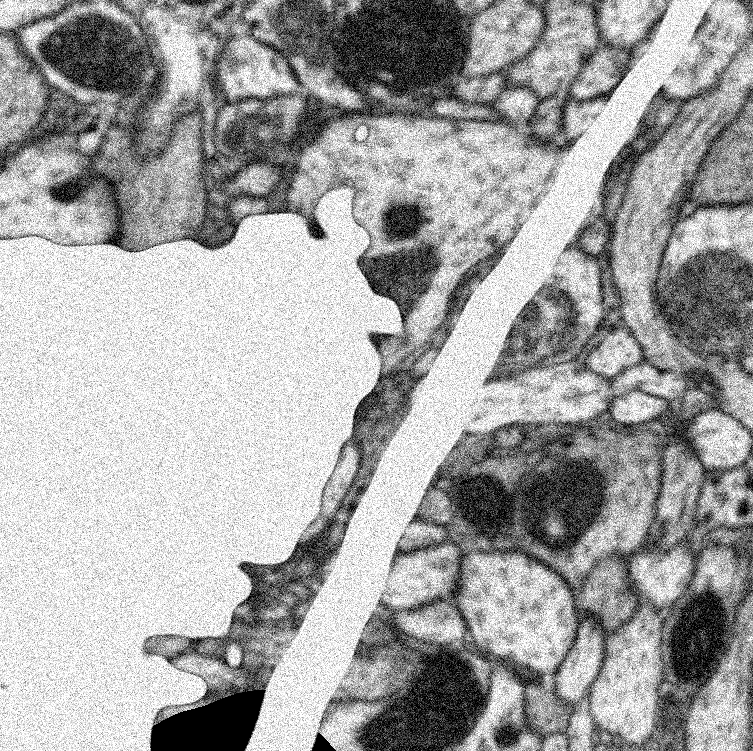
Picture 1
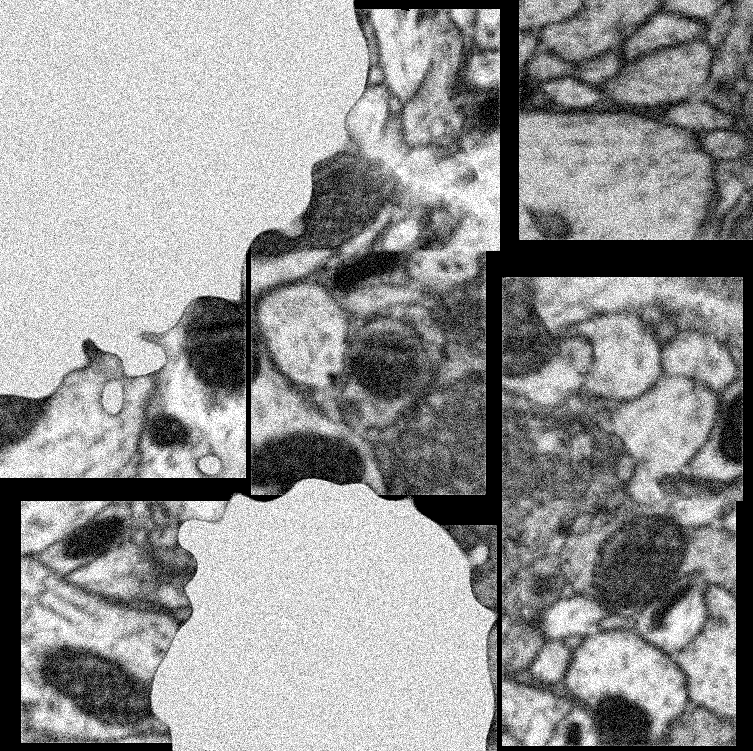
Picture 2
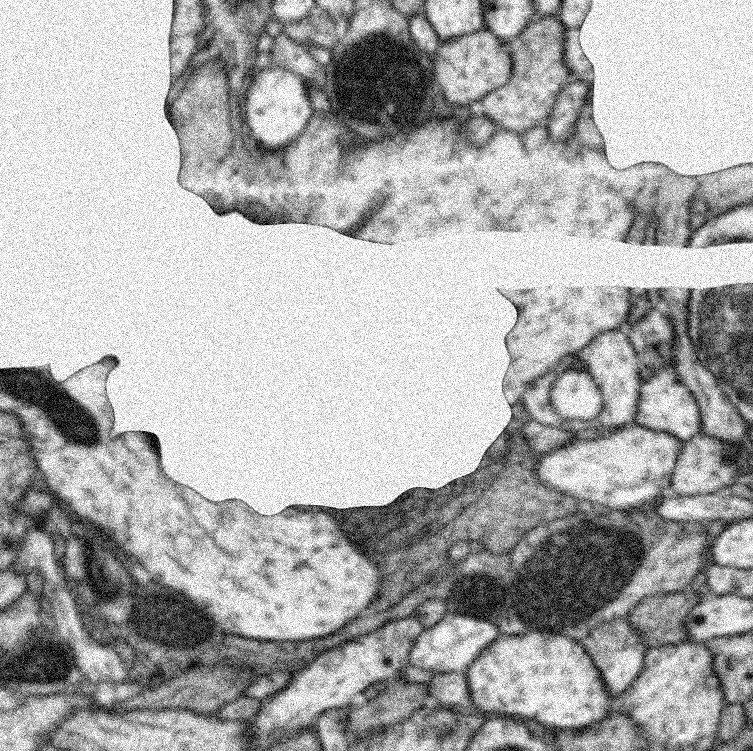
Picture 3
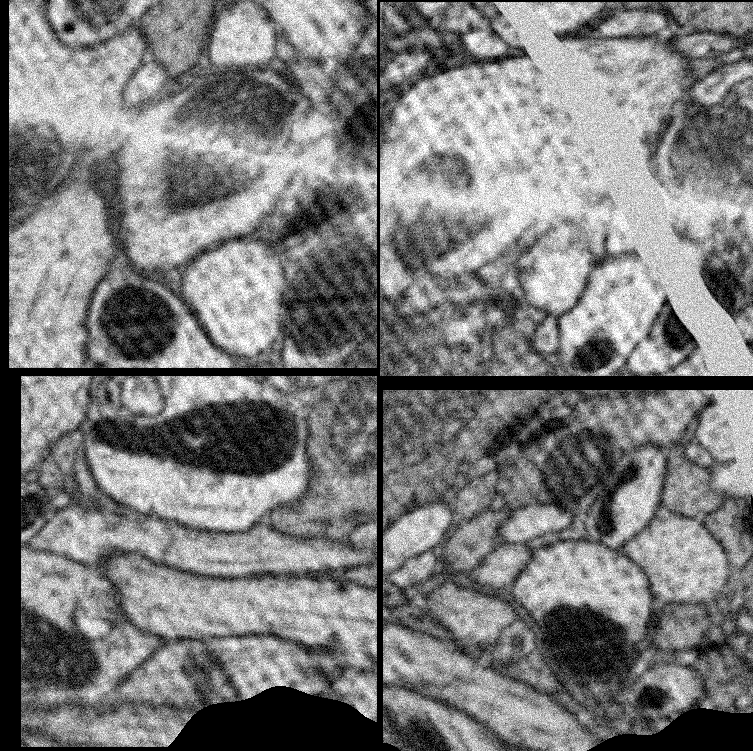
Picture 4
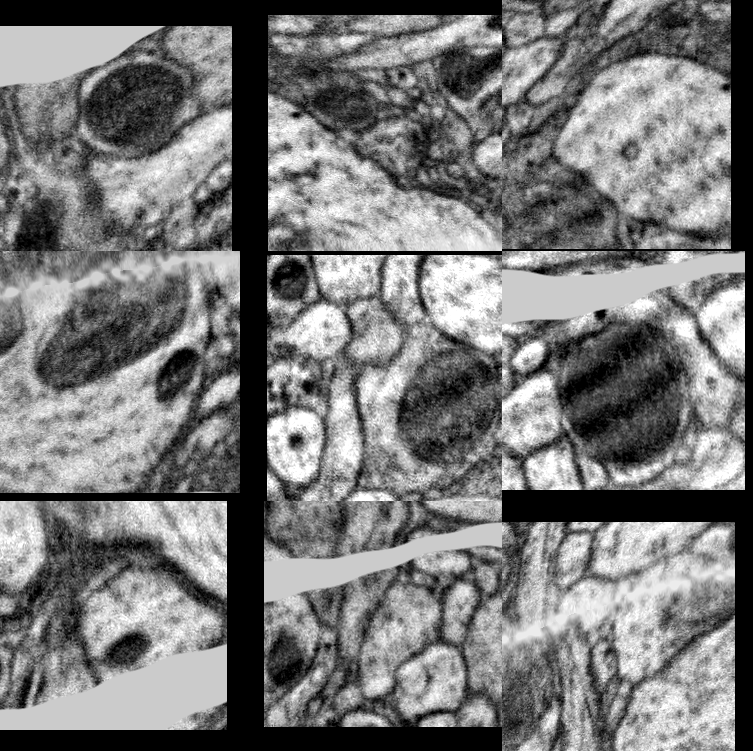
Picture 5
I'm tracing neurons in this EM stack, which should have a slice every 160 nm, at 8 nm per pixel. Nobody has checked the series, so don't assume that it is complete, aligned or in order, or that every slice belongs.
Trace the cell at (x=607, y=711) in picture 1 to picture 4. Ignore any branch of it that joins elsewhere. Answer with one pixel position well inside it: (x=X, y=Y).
(x=682, y=562)

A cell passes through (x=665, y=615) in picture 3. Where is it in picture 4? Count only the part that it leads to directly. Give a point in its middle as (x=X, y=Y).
(x=688, y=492)

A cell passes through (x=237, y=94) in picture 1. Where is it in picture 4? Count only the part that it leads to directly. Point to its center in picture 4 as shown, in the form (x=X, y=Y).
(x=245, y=37)

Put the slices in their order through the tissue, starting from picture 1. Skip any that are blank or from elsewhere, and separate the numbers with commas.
1, 5, 3, 2, 4

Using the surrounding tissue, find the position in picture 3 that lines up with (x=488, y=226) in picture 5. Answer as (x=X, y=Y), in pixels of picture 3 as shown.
(x=21, y=460)

